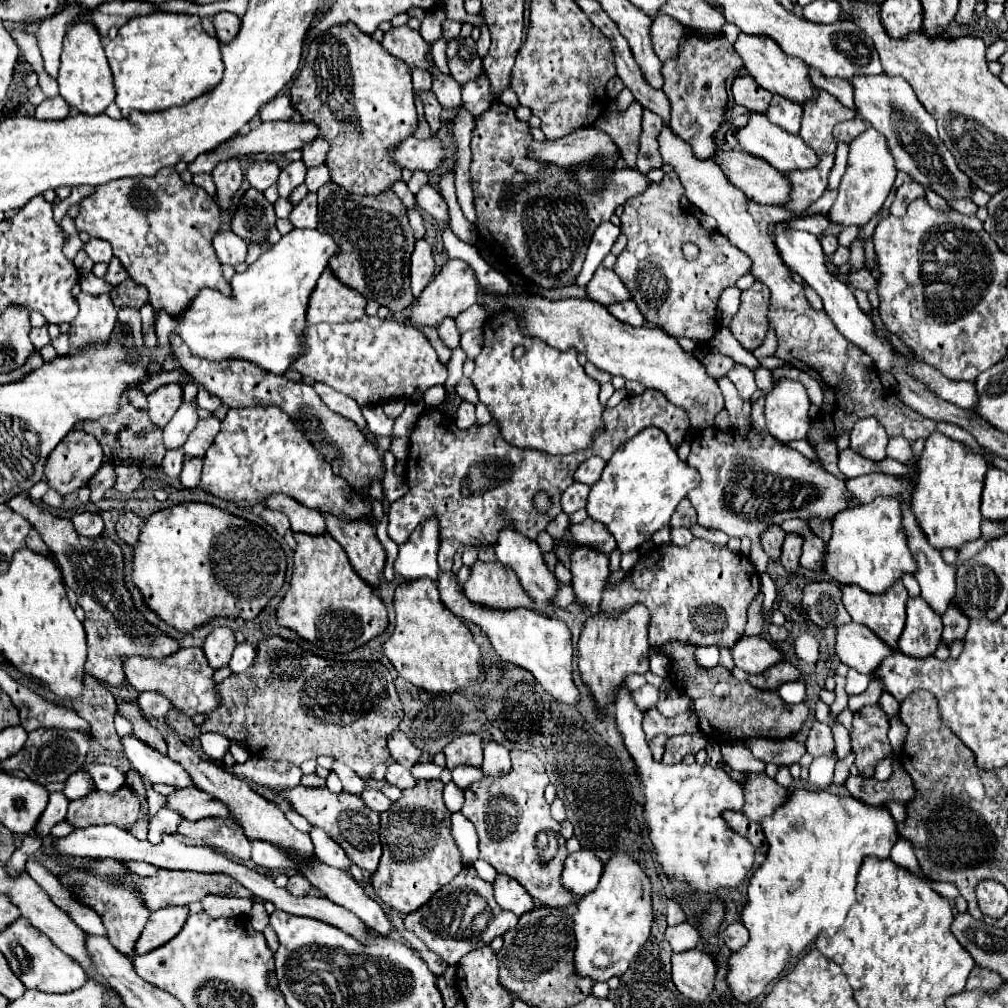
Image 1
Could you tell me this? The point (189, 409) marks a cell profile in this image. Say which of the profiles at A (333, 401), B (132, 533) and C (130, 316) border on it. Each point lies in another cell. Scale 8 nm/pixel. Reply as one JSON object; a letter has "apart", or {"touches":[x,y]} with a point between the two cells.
{"A":"apart","B":"apart","C":"apart"}

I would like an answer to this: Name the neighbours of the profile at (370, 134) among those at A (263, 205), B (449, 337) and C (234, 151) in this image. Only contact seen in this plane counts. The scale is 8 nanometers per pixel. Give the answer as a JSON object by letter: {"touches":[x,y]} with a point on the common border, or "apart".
{"A":"apart","B":"apart","C":{"touches":[314,124]}}

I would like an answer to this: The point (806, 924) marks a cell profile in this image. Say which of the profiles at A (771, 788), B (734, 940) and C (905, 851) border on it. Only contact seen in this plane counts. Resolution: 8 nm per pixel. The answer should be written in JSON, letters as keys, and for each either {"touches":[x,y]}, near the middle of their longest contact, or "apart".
{"A":{"touches":[776,809]},"B":{"touches":[748,934]},"C":{"touches":[892,847]}}

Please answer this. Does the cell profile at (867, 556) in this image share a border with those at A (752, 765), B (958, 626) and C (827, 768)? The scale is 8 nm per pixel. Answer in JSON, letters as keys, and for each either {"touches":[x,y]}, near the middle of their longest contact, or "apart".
{"A":"apart","B":"apart","C":"apart"}

